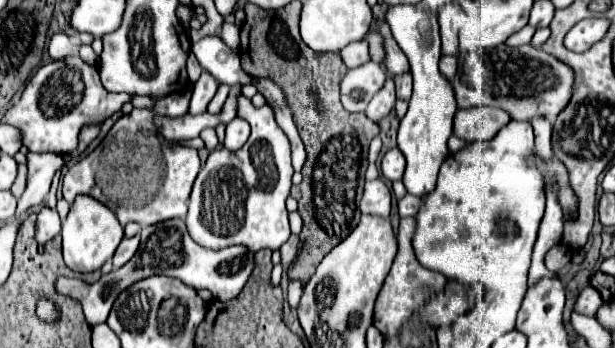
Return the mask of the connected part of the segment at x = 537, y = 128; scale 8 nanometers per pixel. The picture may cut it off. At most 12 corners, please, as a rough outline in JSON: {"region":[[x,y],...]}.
{"region":[[532,119],[536,153],[552,159],[550,119]]}

